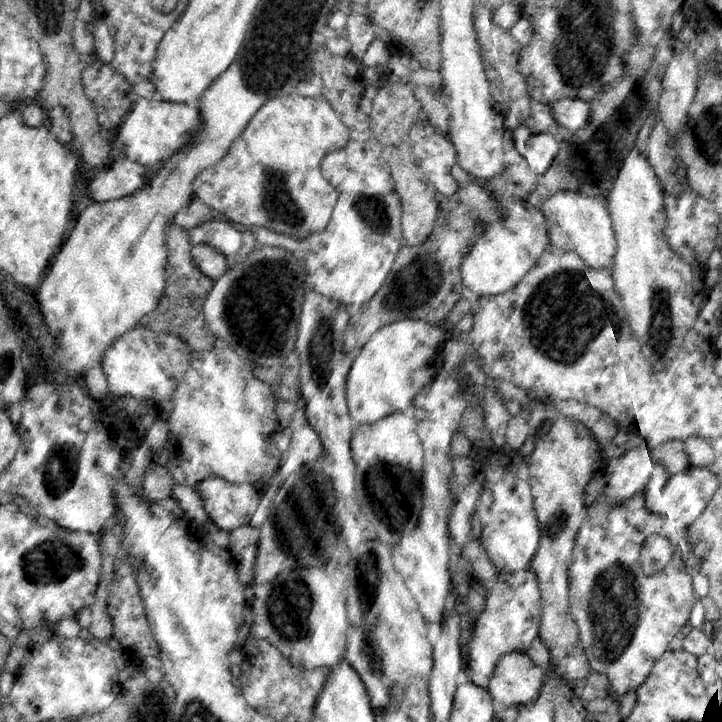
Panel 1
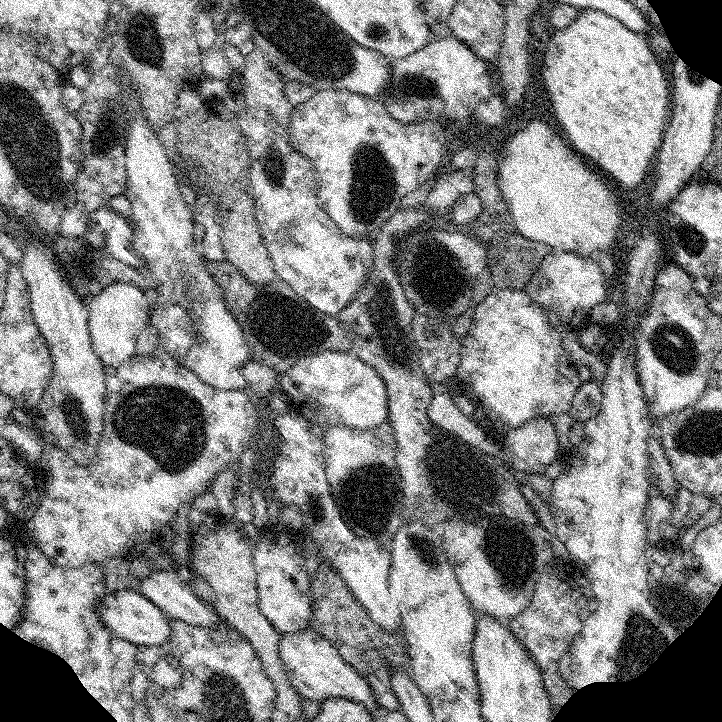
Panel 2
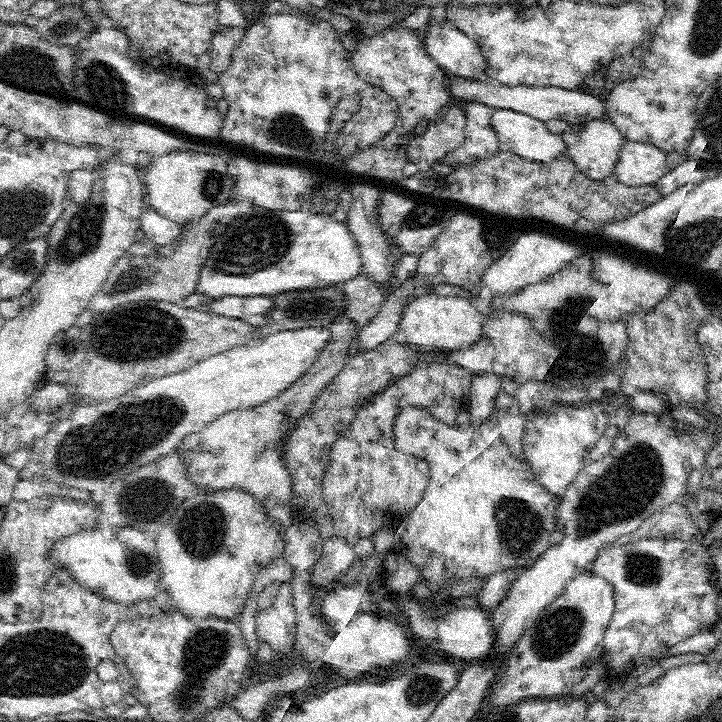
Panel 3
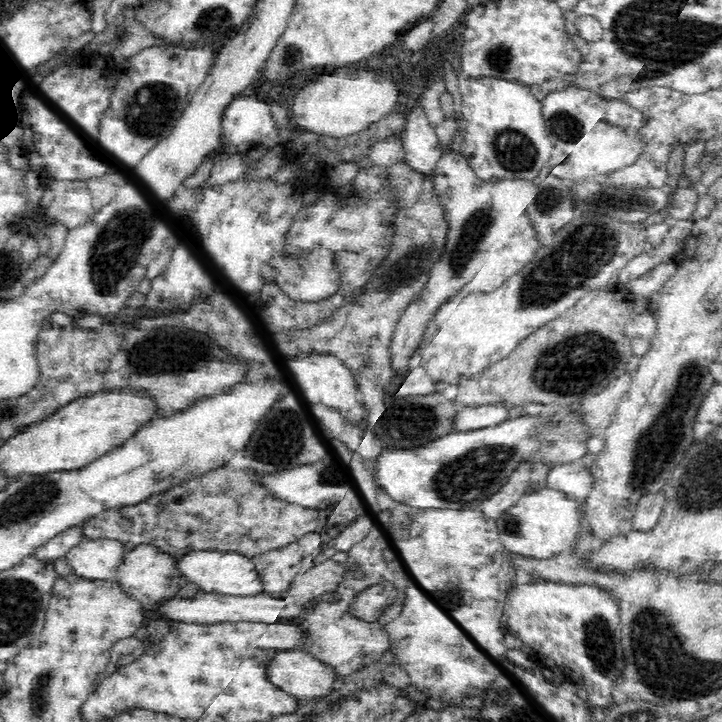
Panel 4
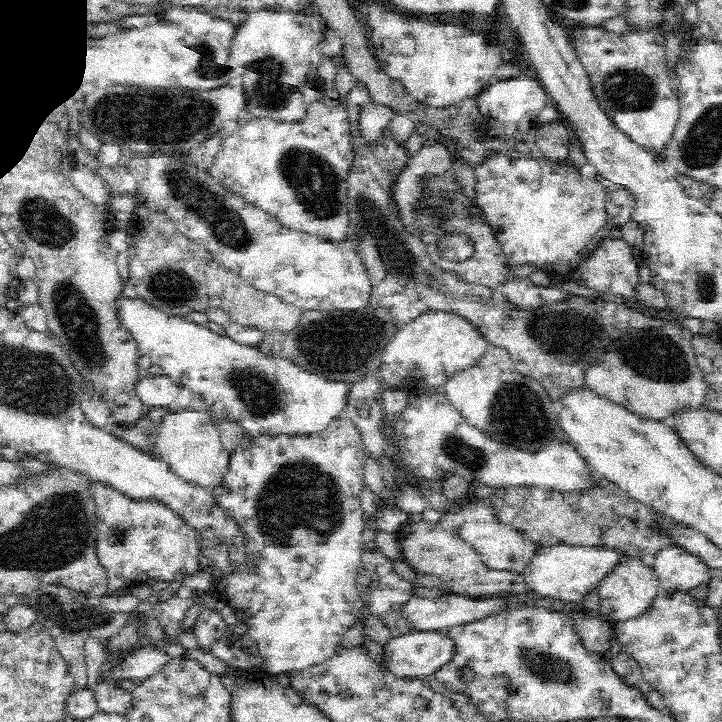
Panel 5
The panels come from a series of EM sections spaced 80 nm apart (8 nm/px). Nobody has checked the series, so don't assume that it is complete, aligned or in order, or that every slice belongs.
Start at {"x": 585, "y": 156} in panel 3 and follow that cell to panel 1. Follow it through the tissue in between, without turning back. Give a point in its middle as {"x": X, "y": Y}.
{"x": 515, "y": 679}

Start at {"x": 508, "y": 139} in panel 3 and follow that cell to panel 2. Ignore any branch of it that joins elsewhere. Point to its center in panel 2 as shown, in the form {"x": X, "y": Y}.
{"x": 315, "y": 669}

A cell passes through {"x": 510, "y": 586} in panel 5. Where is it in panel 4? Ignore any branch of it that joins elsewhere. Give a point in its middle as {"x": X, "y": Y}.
{"x": 299, "y": 591}

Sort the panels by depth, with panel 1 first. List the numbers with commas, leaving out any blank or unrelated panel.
1, 2, 5, 4, 3

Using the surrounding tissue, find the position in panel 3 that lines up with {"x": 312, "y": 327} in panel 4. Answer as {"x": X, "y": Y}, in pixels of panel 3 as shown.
{"x": 421, "y": 371}

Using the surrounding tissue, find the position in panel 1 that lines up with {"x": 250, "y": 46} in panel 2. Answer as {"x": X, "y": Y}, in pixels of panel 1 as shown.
{"x": 327, "y": 31}

